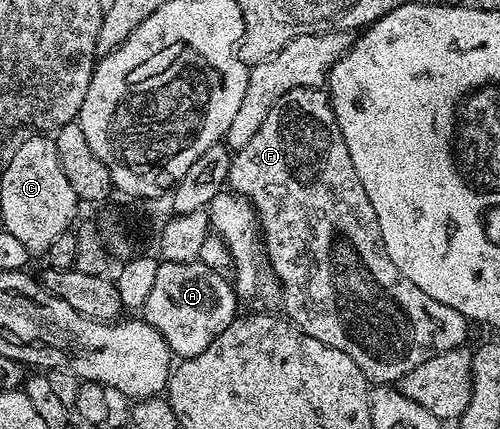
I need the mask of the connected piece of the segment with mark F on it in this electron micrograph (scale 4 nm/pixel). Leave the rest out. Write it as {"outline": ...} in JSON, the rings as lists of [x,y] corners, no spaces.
{"outline":[[[297,87],[264,117],[256,137],[248,145],[237,148],[230,160],[228,187],[235,195],[243,195],[254,206],[258,216],[260,247],[282,286],[285,318],[295,323],[308,337],[348,353],[374,385],[394,385],[416,365],[424,365],[428,357],[448,353],[467,341],[468,321],[456,309],[440,305],[428,297],[424,289],[416,289],[388,257],[376,221],[376,209],[360,185],[356,165],[348,157],[348,145],[340,133],[340,125],[330,104],[329,94],[316,87]]]}

